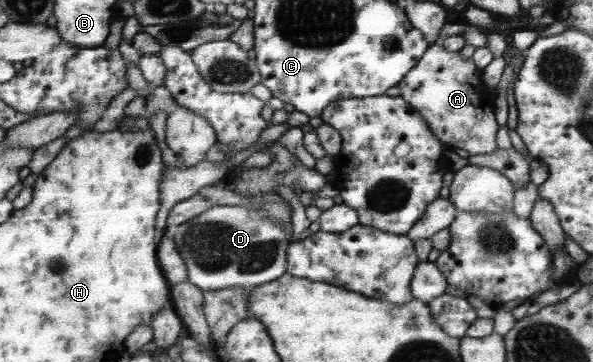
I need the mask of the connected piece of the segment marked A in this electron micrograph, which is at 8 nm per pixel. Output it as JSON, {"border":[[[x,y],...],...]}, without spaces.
{"border":[[[431,43],[421,56],[421,61],[405,75],[397,87],[399,96],[422,115],[443,145],[462,148],[469,155],[490,154],[496,150],[494,116],[474,116],[492,114],[488,110],[492,100],[484,98],[486,88],[480,86],[480,76],[471,58],[464,60],[459,52],[446,52],[440,43]]]}

